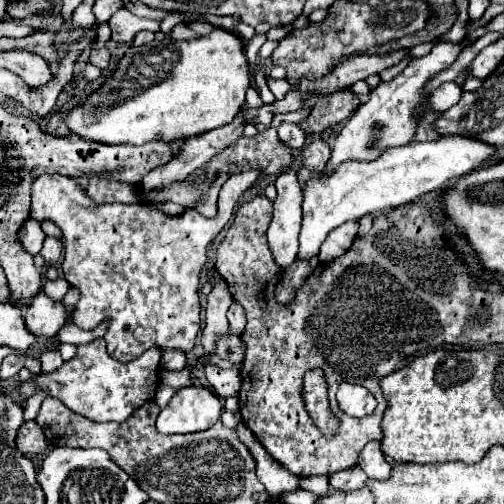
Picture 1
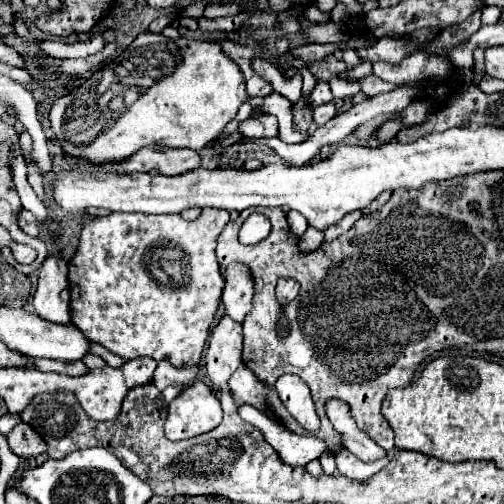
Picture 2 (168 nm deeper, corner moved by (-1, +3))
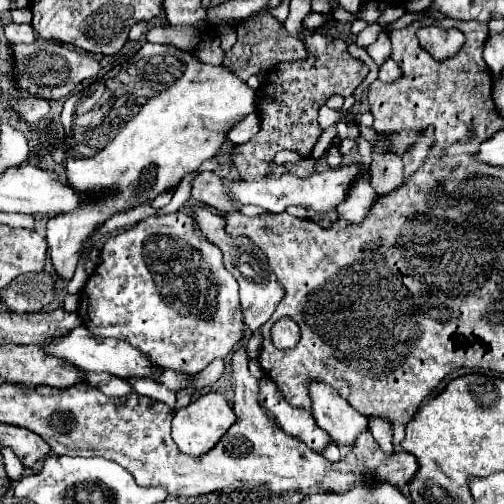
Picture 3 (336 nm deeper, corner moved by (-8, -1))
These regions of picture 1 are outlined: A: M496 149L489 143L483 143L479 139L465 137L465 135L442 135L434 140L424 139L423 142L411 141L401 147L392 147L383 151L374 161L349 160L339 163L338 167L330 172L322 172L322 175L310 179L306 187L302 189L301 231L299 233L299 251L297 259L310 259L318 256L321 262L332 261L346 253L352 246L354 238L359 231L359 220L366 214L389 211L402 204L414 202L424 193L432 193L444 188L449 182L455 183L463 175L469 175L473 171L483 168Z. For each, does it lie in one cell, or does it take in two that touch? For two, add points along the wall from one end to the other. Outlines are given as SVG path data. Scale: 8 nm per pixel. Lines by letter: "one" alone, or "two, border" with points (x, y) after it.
A: two, border (355, 220), (350, 219), (337, 226), (323, 240), (317, 255)

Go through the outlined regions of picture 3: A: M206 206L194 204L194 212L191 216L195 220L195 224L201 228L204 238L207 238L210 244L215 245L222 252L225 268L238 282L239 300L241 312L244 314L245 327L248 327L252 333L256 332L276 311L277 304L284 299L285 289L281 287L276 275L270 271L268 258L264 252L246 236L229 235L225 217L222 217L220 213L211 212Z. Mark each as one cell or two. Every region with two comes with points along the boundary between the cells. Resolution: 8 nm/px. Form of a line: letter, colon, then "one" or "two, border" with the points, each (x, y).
A: one

